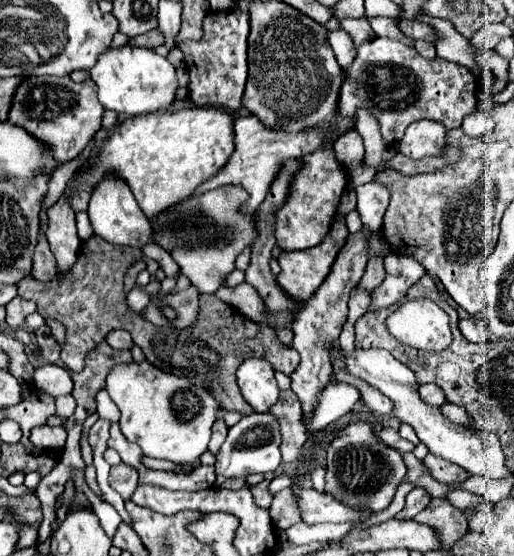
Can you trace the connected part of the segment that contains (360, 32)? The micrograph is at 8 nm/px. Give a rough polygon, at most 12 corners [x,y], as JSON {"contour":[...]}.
{"contour":[[365,18],[343,19],[341,29],[349,33],[354,45],[375,37]]}

